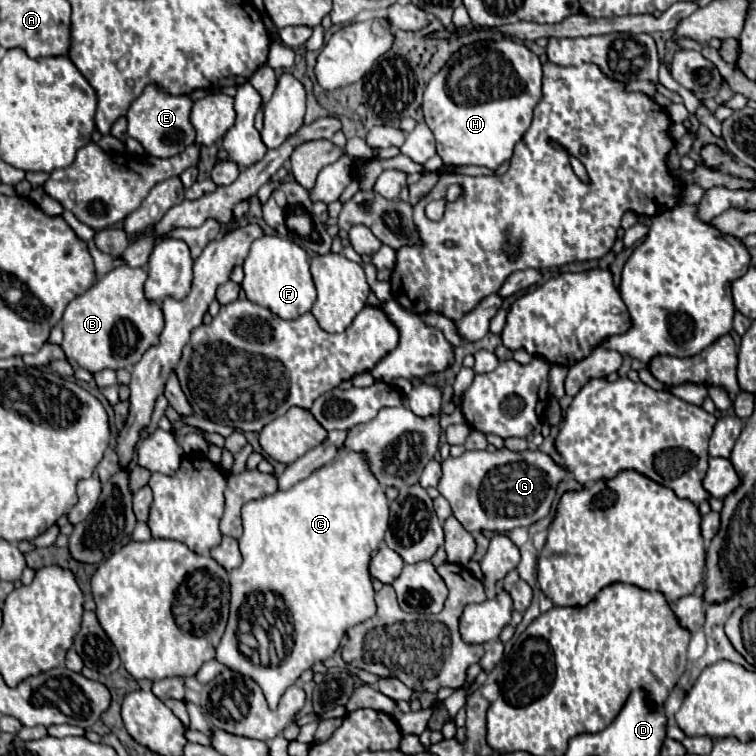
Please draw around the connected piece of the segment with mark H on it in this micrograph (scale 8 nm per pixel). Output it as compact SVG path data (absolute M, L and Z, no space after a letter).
M502 37L500 41L476 41L462 47L452 59L436 73L424 91L424 119L436 137L438 155L444 165L478 165L496 171L512 157L514 145L522 139L532 123L534 107L542 99L542 63L540 59L518 41Z

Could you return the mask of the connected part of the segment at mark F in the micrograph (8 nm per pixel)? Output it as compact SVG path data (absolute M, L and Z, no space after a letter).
M264 235L252 243L250 253L242 267L244 267L242 289L252 303L262 305L270 309L274 315L278 315L280 319L288 319L288 321L312 309L316 301L316 287L310 275L308 253L294 241L276 235L272 237Z

